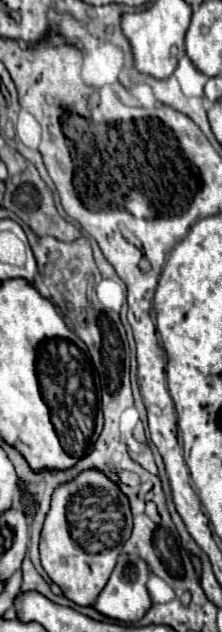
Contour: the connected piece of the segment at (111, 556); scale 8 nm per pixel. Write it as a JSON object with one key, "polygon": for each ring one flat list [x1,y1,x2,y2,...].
{"polygon":[[84,471,76,477,76,481,60,485,52,495,52,507,46,515,40,539,42,567,48,573,48,577,62,589,64,597,68,597,80,607,92,607,96,597,104,589,116,565,118,553,124,541,130,537,130,531,132,531,132,515,126,495,122,495,118,485,108,477,104,477,100,471]]}

